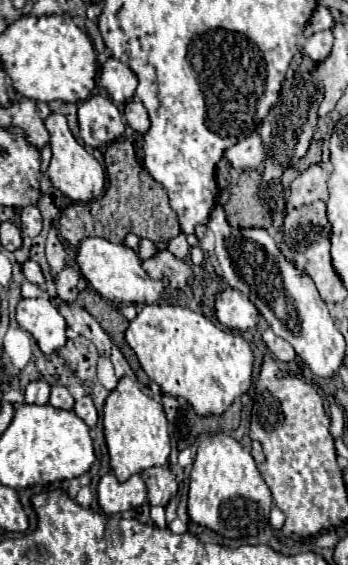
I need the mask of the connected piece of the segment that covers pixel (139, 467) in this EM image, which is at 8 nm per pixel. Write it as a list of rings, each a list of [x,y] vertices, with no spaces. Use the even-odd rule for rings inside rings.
[[[122,377],[118,387],[110,391],[104,409],[104,437],[110,455],[110,467],[118,481],[126,481],[130,475],[140,473],[148,467],[166,465],[170,455],[170,433],[164,409],[152,397],[144,395],[136,381],[130,377]]]

